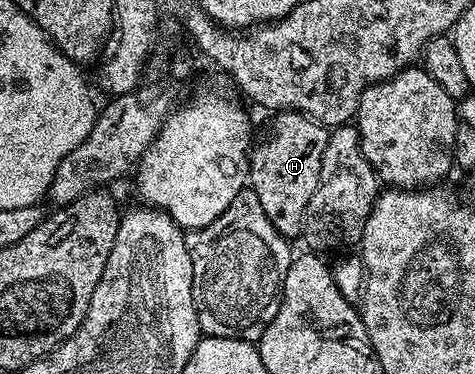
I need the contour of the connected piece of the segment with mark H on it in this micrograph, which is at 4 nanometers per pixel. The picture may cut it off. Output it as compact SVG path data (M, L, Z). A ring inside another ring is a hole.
M281 111L265 129L265 134L256 138L249 151L248 188L259 195L267 219L286 239L301 237L305 222L305 208L315 195L319 183L319 167L323 163L323 147L327 147L330 130L312 119L306 113Z

